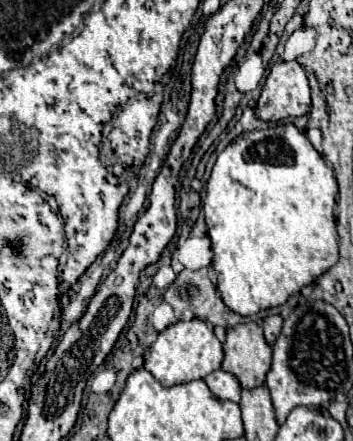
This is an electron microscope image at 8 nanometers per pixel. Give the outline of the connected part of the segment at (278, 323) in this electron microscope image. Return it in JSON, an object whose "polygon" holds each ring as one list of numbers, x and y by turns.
{"polygon":[[268,315,264,319,264,337,268,341,268,345,272,345,276,341,276,337,280,335,282,329,282,317,280,315]]}

